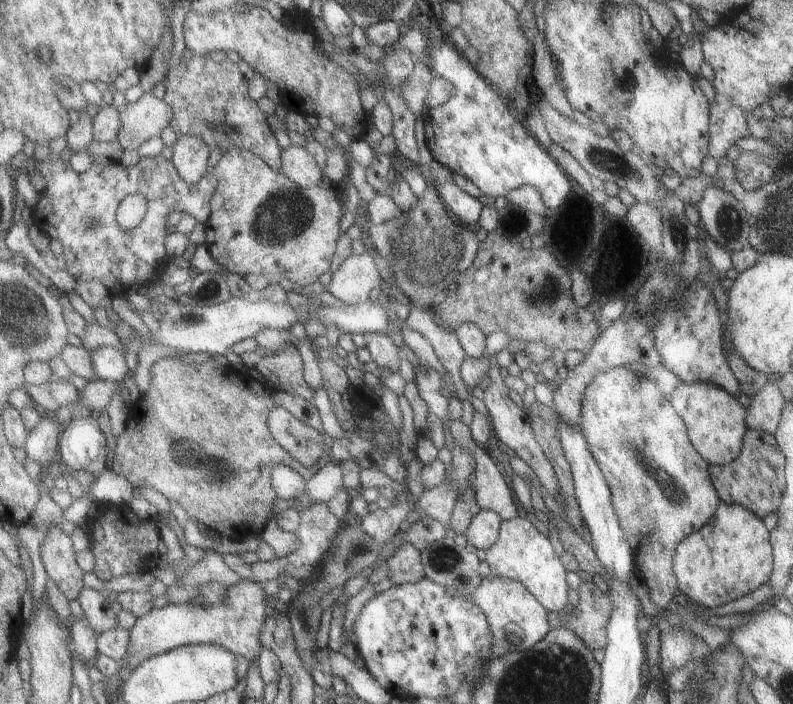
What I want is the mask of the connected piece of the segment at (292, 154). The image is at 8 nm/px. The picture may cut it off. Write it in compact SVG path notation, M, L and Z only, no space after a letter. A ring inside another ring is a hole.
M290 146L284 150L281 172L303 188L313 188L327 182L313 154L303 146Z

